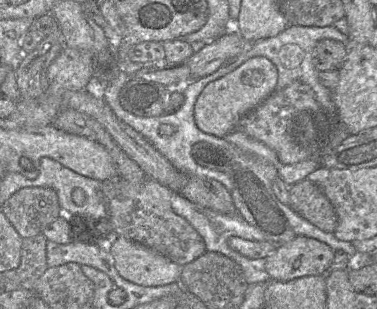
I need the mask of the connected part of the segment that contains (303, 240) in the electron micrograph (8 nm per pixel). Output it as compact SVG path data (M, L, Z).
M297 235L293 240L278 245L276 250L266 257L266 270L271 280L283 282L307 276L325 276L332 269L335 253L335 250L321 241Z

